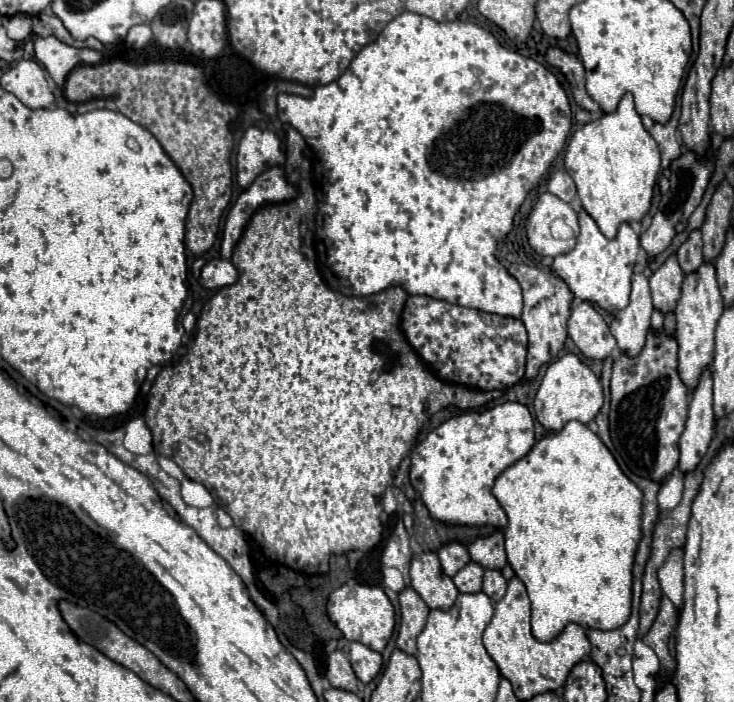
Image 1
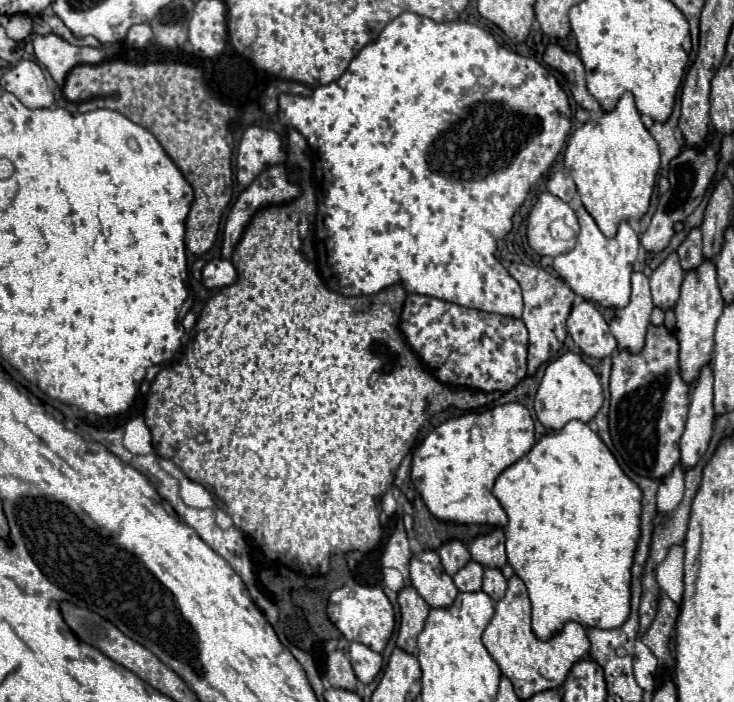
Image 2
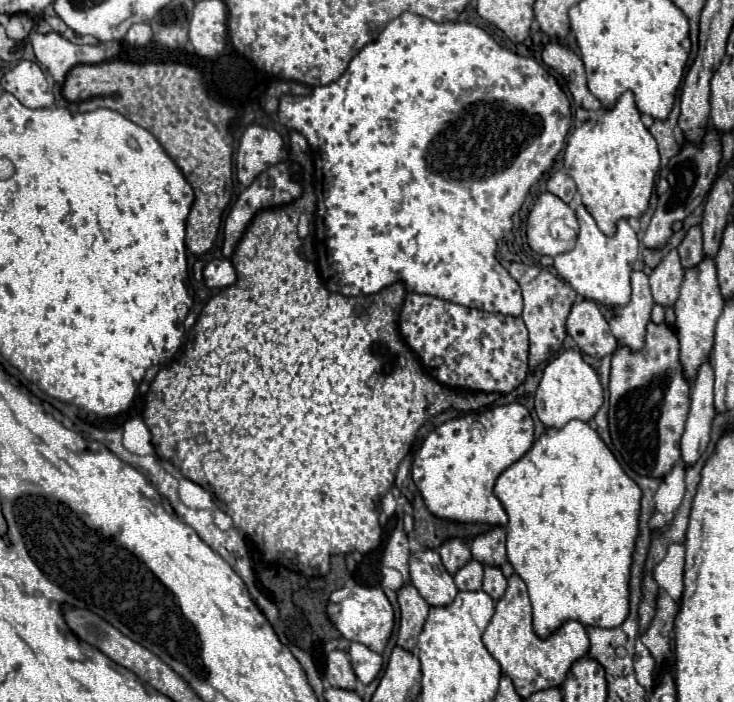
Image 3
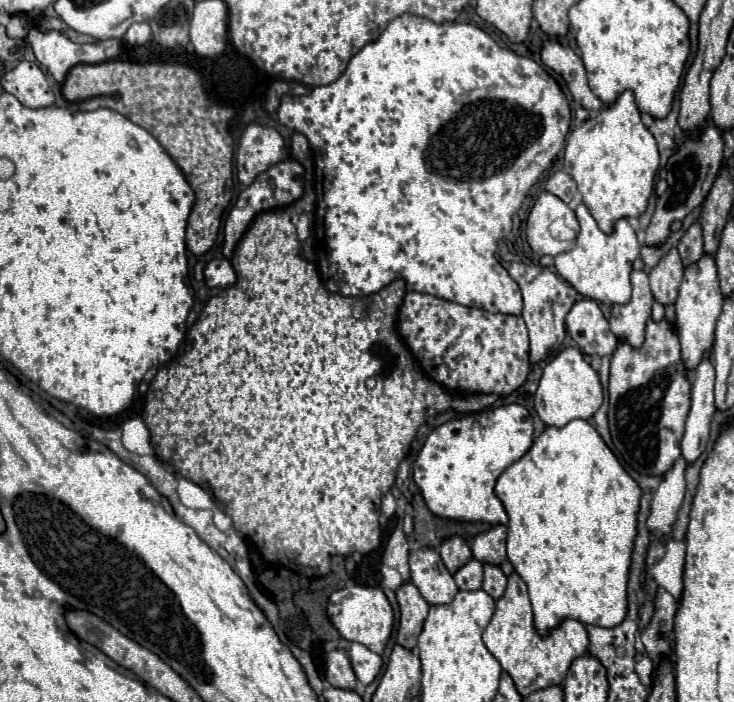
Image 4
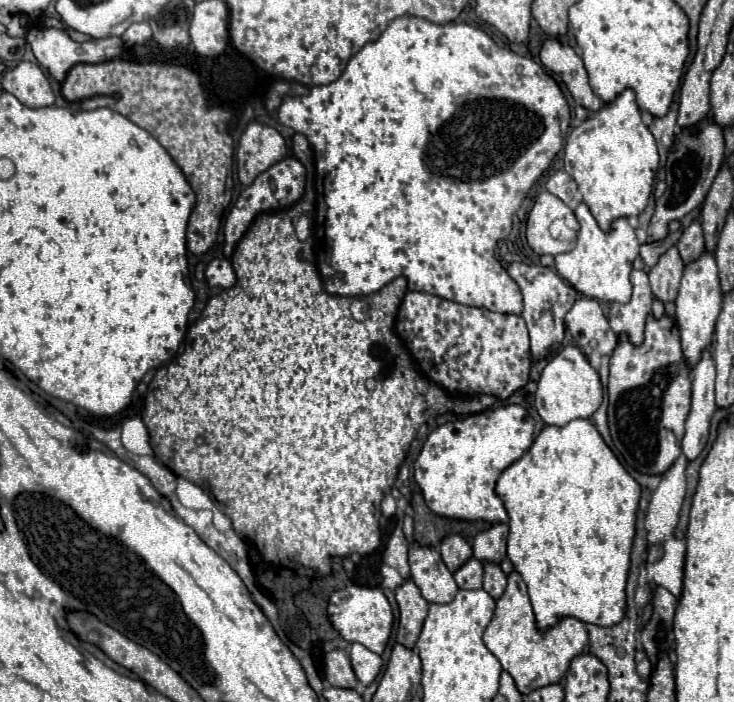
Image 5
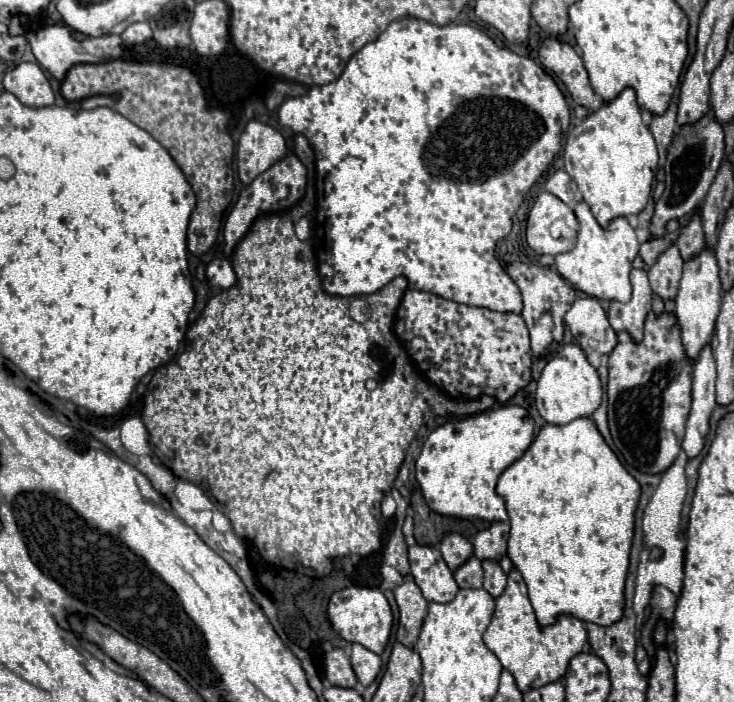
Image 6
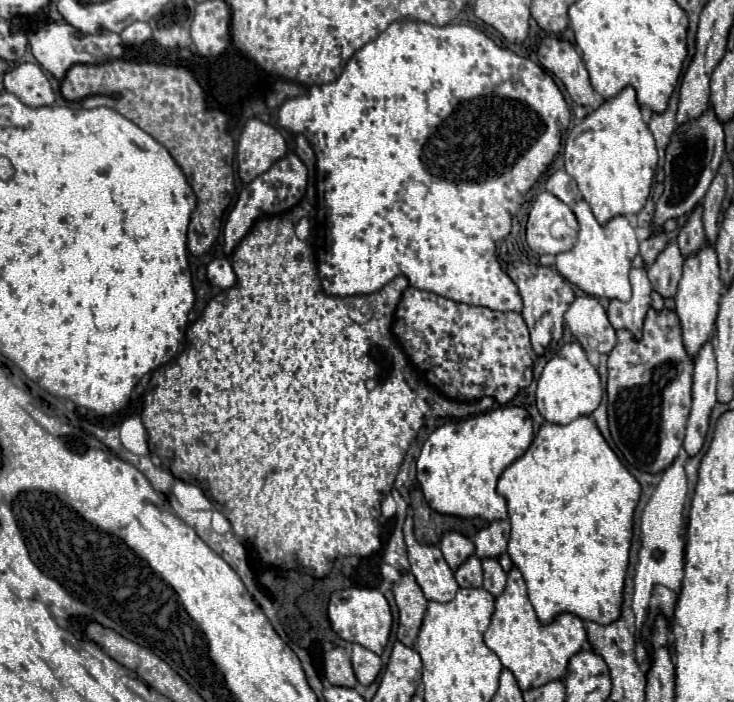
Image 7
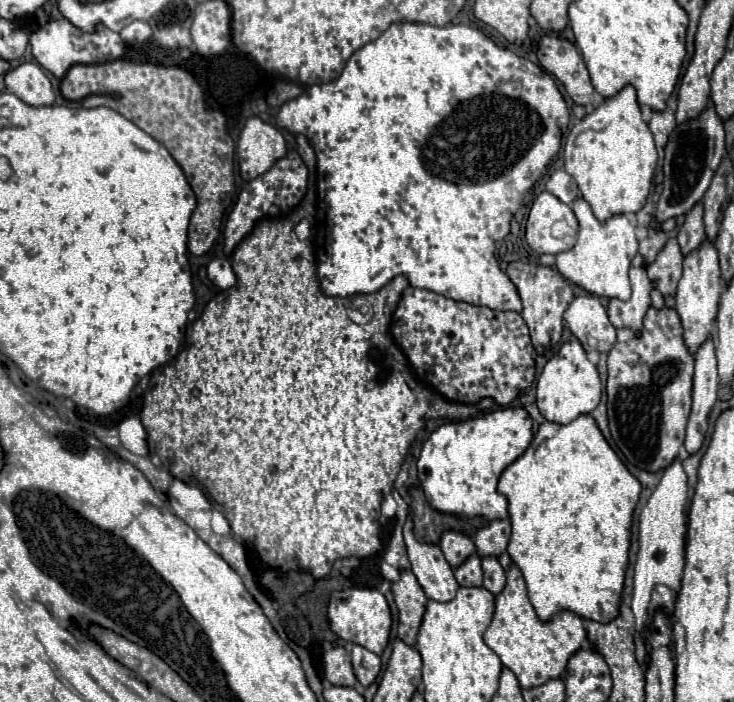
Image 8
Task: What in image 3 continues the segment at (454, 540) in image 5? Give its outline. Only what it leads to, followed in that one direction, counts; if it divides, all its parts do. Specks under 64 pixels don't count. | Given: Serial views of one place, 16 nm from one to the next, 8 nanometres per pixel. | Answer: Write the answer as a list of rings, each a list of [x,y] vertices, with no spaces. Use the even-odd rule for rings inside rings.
[[[450,538],[440,546],[440,556],[442,556],[442,564],[446,566],[446,570],[450,574],[456,574],[468,560],[472,560],[470,548],[464,544],[464,540],[460,538]]]

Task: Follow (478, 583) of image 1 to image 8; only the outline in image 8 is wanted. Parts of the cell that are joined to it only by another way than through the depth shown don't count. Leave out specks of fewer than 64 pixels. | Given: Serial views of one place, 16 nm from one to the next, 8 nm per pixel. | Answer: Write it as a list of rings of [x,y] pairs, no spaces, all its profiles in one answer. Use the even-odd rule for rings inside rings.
[[[472,554],[464,564],[456,568],[456,580],[460,586],[482,586],[482,566],[480,556]]]

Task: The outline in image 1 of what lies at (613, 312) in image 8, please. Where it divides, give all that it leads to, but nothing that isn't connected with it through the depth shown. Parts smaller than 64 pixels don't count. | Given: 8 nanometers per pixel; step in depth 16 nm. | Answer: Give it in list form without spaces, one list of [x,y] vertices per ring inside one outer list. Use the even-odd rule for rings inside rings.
[[[634,274],[630,304],[618,310],[614,320],[610,322],[610,332],[616,338],[620,350],[624,350],[630,356],[636,356],[642,352],[648,328],[650,328],[652,310],[654,306],[650,298],[648,278],[644,274]]]

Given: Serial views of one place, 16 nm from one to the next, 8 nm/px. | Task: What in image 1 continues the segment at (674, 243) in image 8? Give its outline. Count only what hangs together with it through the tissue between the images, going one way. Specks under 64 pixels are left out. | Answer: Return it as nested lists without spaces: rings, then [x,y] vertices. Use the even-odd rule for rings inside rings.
[[[670,254],[668,260],[650,276],[650,290],[654,308],[662,310],[664,314],[676,308],[680,298],[680,286],[684,280],[684,272],[676,260],[676,254]]]

